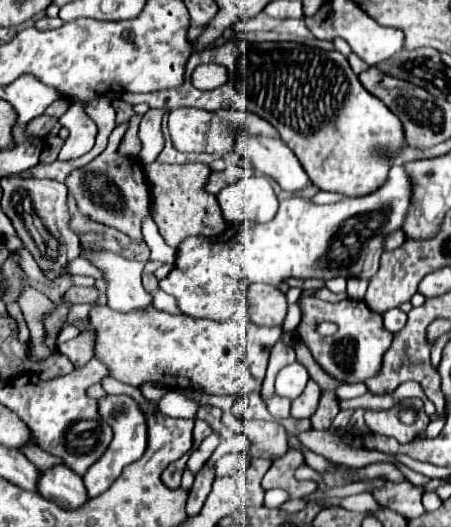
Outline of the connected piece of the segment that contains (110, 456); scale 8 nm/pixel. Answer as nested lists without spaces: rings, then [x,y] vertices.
[[[108,394],[104,398],[98,398],[98,408],[100,408],[102,420],[108,420],[110,428],[114,430],[114,438],[112,438],[112,444],[108,446],[108,450],[104,452],[104,456],[96,464],[92,464],[92,468],[88,468],[88,472],[84,474],[84,484],[86,484],[90,498],[108,490],[110,484],[122,474],[122,470],[128,464],[142,458],[142,454],[146,450],[146,420],[144,420],[144,412],[142,412],[140,404],[136,404],[136,400],[132,400],[130,396]]]

